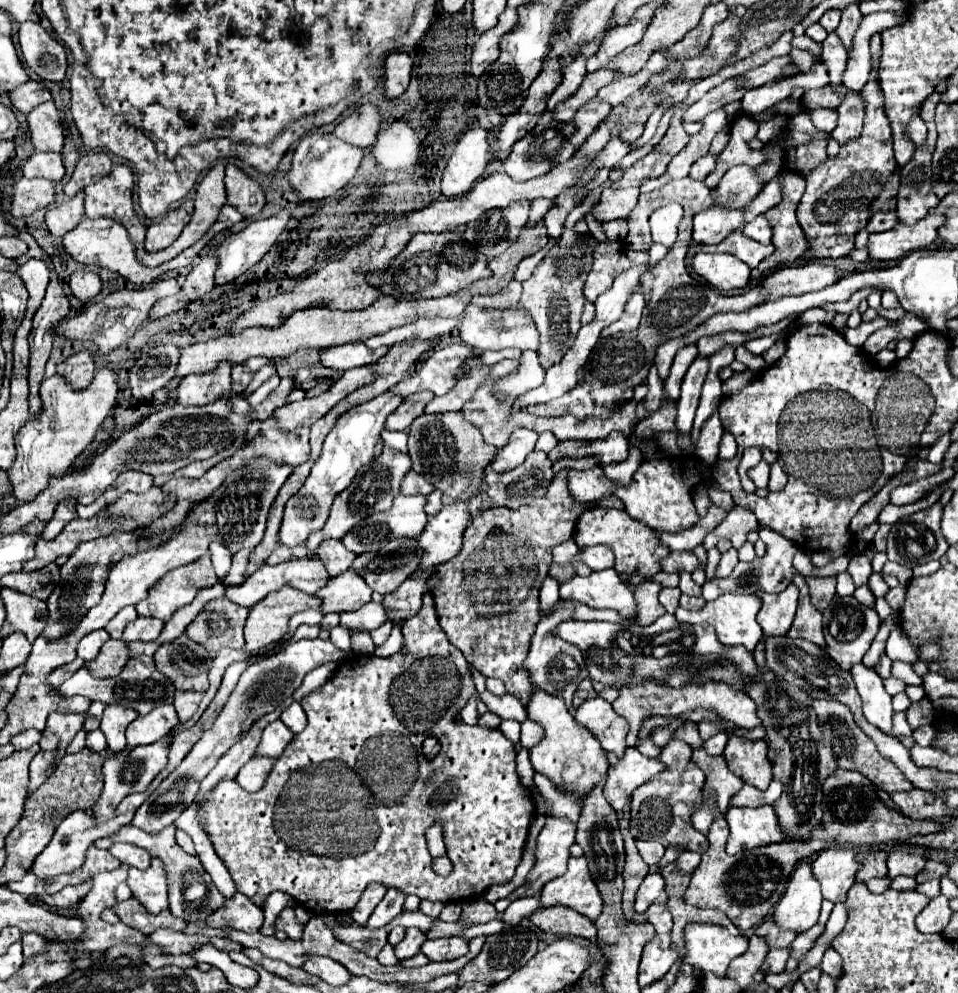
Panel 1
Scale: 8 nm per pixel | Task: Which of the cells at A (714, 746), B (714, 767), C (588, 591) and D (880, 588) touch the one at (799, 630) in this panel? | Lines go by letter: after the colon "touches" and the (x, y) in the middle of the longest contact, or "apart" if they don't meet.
A: apart
B: apart
C: apart
D: apart

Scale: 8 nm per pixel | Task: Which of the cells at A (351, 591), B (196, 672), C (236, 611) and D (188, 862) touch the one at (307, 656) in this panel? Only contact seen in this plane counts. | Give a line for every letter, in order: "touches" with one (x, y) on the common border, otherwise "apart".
A: apart
B: apart
C: apart
D: touches (149, 832)

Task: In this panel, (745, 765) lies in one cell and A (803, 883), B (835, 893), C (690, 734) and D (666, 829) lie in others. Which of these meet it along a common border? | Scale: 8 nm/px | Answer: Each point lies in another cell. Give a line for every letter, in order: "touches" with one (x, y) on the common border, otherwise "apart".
A: apart
B: apart
C: apart
D: apart

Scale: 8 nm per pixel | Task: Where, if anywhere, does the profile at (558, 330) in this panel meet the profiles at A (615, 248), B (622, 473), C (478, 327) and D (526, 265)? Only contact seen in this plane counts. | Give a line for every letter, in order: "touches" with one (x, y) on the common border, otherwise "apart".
A: touches (588, 273)
B: apart
C: touches (534, 323)
D: touches (539, 262)

